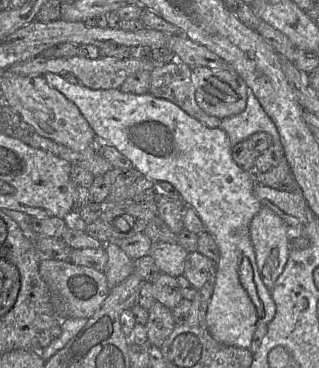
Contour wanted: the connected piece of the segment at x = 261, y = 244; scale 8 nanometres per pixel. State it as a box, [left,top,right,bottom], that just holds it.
[249,207,289,290]

